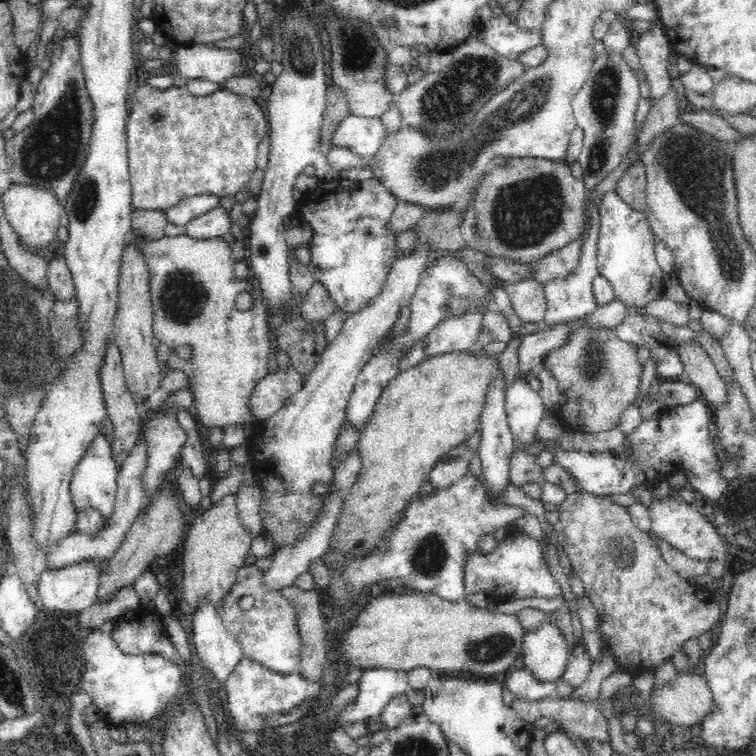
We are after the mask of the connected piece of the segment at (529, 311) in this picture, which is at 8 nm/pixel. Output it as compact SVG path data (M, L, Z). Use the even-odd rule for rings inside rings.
M536 279L504 285L510 295L514 312L524 321L541 325L546 312L545 286Z

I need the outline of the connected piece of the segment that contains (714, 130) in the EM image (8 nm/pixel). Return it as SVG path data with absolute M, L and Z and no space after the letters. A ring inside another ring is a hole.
M704 110L685 112L679 115L679 120L687 122L688 126L693 126L696 130L705 132L724 142L731 142L731 140L738 142L746 137L742 136L737 131L737 128L730 126L722 115L712 110L708 110L707 112Z

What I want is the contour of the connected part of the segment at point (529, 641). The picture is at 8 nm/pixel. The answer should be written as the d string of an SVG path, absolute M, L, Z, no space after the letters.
M554 621L542 623L524 636L523 653L526 667L542 683L558 680L567 669L568 642Z

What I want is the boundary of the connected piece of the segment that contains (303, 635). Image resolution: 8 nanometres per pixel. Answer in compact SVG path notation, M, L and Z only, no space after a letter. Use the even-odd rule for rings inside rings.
M294 585L281 588L280 593L296 612L296 626L302 643L298 673L315 683L325 666L325 654L328 654L327 623L320 610L319 593Z

